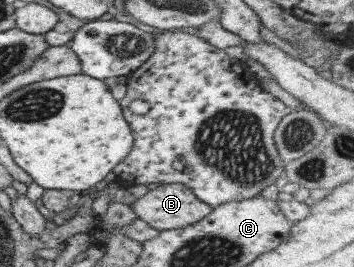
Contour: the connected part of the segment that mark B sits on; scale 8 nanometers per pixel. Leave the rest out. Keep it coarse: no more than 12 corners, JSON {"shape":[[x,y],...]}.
{"shape":[[179,182],[159,183],[130,207],[159,232],[213,209]]}

